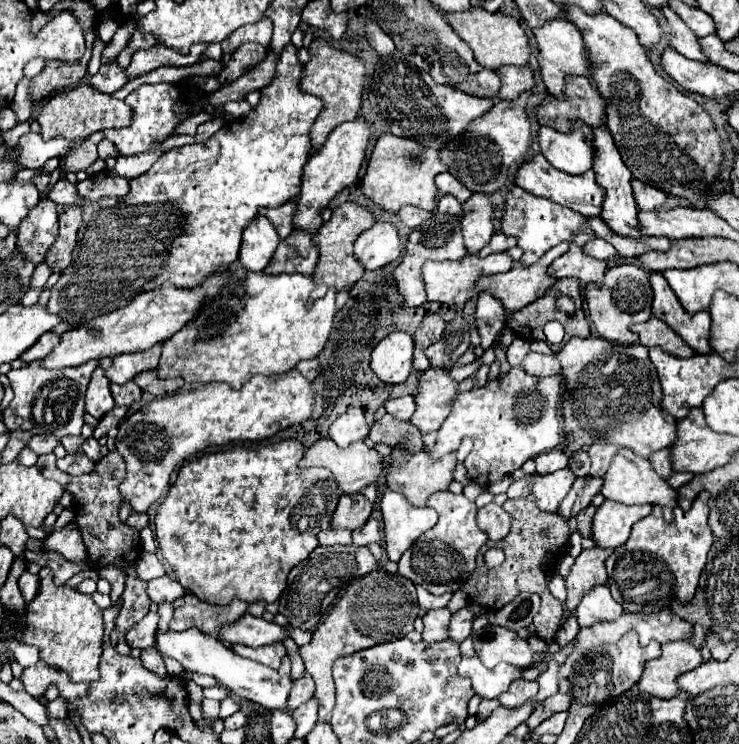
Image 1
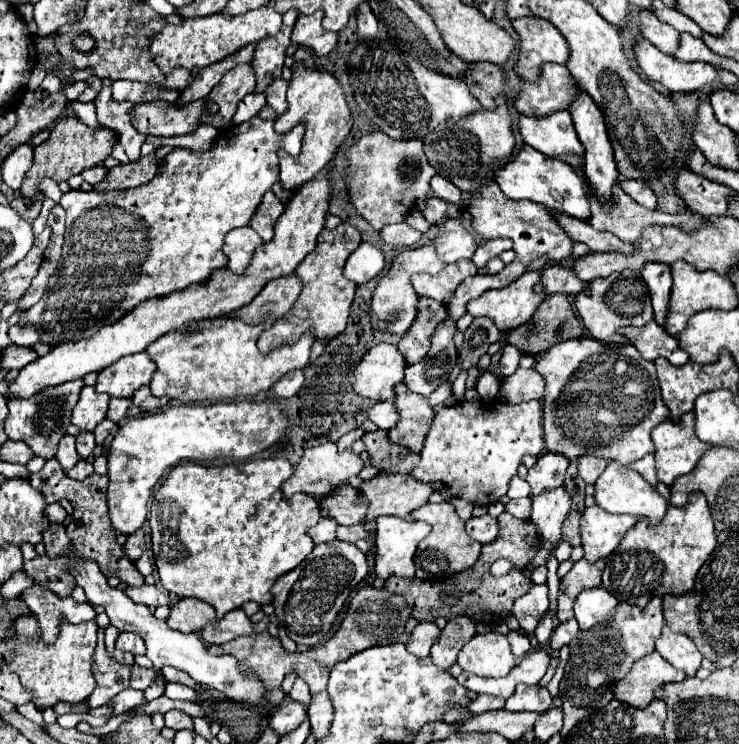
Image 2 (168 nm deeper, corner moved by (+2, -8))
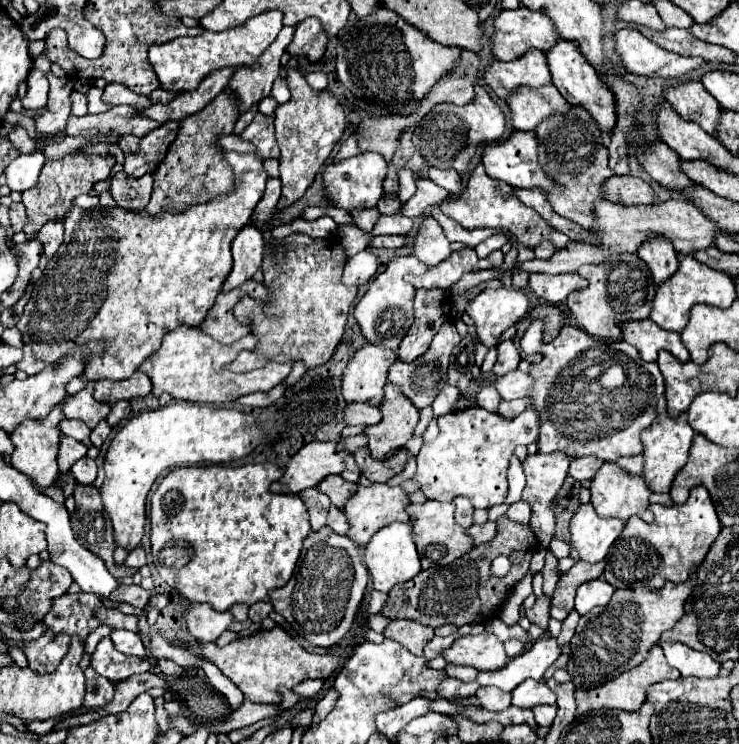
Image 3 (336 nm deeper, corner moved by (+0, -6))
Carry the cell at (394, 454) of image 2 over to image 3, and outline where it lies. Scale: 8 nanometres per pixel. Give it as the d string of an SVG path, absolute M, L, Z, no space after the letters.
M367 447L355 451L353 457L355 457L355 463L357 463L357 467L361 469L361 473L363 473L371 483L385 483L385 481L389 481L391 477L395 477L397 473L401 473L403 467L405 467L405 463L407 463L407 451L405 451L405 449L401 449L397 455L393 455L393 457L387 459L387 461L373 459L373 457L367 453Z

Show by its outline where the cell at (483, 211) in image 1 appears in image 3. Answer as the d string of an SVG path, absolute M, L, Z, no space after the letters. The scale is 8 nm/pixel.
M423 217L413 245L413 255L419 257L427 267L441 263L451 255L451 243L447 241L441 225L433 217Z

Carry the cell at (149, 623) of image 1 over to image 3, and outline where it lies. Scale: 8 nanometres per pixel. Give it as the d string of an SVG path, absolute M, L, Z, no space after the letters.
M113 629L109 637L111 637L115 649L121 651L121 653L125 653L125 655L135 655L135 657L145 657L147 655L141 637L137 633L133 633L133 631Z

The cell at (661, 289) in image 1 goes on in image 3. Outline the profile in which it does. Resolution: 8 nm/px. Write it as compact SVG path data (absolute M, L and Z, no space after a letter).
M653 235L647 241L641 243L641 247L637 249L639 257L649 265L651 275L655 279L655 283L663 283L663 279L669 279L675 271L677 271L677 253L671 245L671 241L667 241L661 235Z

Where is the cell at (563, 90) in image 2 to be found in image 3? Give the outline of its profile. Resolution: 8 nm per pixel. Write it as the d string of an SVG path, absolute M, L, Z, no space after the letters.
M529 49L523 57L515 61L497 61L493 59L485 67L485 83L501 97L509 97L517 87L541 87L551 83L551 73L545 61L545 53L539 49Z

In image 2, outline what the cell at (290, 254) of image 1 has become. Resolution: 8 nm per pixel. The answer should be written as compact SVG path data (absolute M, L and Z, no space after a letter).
M295 273L275 277L267 281L267 285L249 303L249 307L243 307L241 311L235 311L233 315L241 319L249 319L251 323L257 323L257 319L261 319L265 311L273 311L273 315L285 315L297 301L297 295L301 293L301 289L303 289L301 277Z

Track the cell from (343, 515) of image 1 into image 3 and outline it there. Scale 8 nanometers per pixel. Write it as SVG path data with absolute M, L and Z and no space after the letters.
M331 475L331 477L325 477L325 479L317 485L317 489L323 491L325 495L329 495L331 503L341 509L341 507L345 505L345 501L355 495L357 483L345 481L341 475Z

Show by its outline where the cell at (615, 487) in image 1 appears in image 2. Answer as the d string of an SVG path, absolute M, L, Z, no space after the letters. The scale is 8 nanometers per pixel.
M609 461L603 475L597 479L595 501L601 509L605 509L609 513L629 513L635 517L647 517L651 525L661 523L661 519L665 517L667 507L669 507L669 503L655 491L655 487L651 487L641 475L637 475L637 471L625 467L617 461Z

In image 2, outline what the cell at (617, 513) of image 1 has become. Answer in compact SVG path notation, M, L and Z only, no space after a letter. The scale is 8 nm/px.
M593 505L583 511L581 545L587 561L599 561L615 551L625 533L637 523L631 515L613 515Z

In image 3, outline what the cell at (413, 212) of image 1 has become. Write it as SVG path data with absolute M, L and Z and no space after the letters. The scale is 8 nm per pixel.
M377 235L369 243L371 249L397 249L403 245L405 245L405 237L399 235Z

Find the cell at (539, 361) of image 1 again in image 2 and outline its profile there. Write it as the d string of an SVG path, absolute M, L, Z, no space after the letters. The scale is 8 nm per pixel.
M519 367L511 377L505 377L505 389L503 389L501 397L505 397L505 401L513 401L513 403L541 399L543 387L545 387L545 379L533 367L529 367L529 369Z

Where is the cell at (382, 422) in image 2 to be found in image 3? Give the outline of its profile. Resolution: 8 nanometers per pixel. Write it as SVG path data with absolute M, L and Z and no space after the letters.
M351 403L343 409L345 425L375 425L381 421L379 407L363 405L363 403Z

